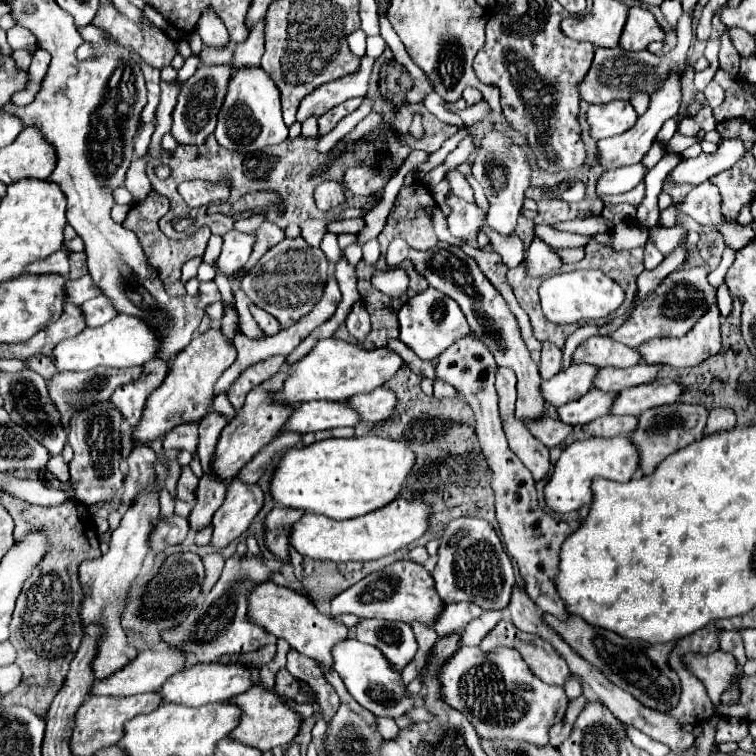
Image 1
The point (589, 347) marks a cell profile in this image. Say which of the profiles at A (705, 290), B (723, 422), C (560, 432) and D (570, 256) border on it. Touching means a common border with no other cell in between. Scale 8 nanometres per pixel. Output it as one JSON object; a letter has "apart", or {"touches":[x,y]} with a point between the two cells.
{"A":{"touches":[621,341]},"B":"apart","C":"apart","D":"apart"}

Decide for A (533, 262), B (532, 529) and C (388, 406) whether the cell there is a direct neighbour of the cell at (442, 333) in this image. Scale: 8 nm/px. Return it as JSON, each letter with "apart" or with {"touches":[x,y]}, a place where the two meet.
{"A":"apart","B":{"touches":[452,344]},"C":"apart"}

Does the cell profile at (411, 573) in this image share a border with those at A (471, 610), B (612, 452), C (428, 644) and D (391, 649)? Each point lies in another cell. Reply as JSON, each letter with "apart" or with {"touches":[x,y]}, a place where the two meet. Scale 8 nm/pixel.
{"A":{"touches":[439,617]},"B":"apart","C":{"touches":[422,624]},"D":{"touches":[386,619]}}

